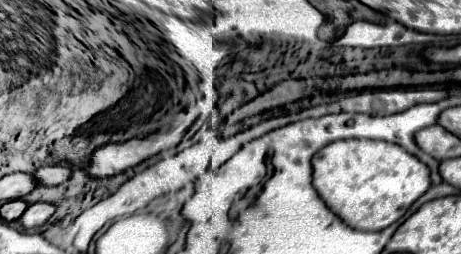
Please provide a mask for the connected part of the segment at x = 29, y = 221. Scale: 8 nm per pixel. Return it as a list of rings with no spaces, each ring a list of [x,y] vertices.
[[[34,203],[24,211],[20,221],[26,229],[42,227],[54,215],[54,211],[56,211],[56,205],[52,205],[52,203]]]

